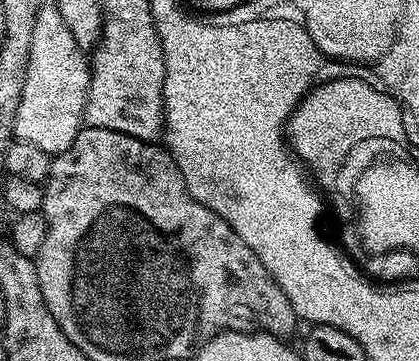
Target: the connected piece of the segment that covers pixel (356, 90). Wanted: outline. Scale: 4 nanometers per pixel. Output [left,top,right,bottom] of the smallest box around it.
[284,76,396,186]

